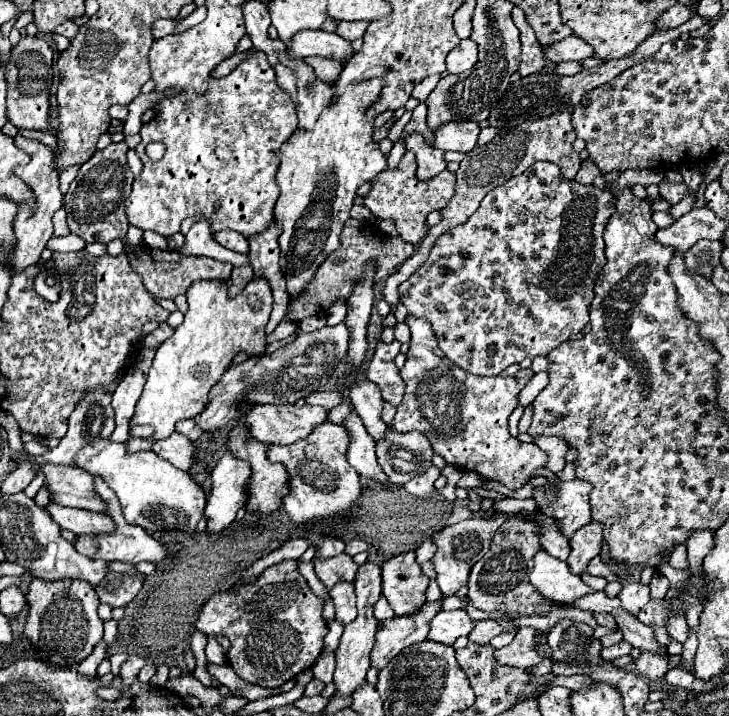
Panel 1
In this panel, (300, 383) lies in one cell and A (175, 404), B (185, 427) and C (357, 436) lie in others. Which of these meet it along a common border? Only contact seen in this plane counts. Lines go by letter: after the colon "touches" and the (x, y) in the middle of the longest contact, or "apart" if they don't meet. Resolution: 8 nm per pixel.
A: touches (209, 394)
B: touches (197, 426)
C: apart

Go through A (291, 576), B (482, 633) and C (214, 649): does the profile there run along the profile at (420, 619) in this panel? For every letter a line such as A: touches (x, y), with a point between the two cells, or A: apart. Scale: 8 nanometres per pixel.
A: apart
B: apart
C: apart

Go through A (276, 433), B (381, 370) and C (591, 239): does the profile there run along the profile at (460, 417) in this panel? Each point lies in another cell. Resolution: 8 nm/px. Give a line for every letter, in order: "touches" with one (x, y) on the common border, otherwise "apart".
A: apart
B: touches (405, 387)
C: touches (445, 354)

